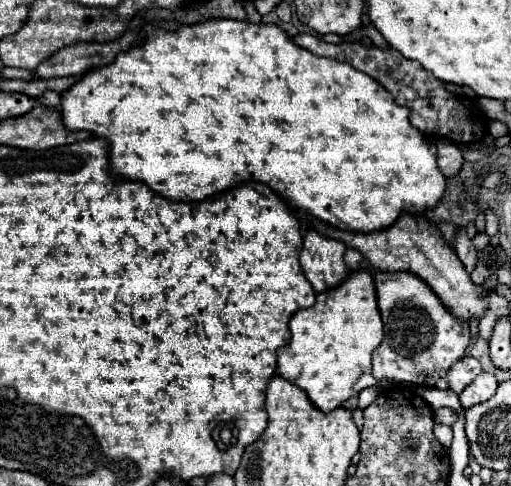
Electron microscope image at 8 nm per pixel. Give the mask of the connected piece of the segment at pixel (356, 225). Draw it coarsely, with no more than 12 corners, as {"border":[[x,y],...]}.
{"border":[[207,20],[63,92],[177,202],[243,182],[377,232],[445,192],[349,62]]}

